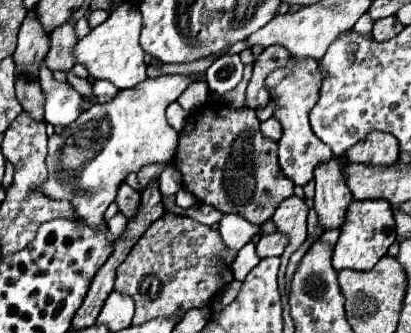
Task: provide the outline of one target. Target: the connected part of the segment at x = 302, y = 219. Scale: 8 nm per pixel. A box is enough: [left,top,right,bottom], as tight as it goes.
[274,197,308,299]

